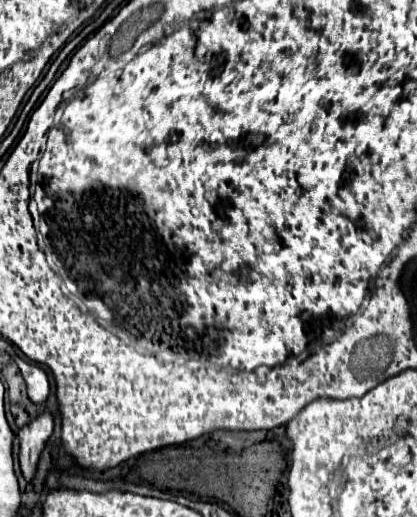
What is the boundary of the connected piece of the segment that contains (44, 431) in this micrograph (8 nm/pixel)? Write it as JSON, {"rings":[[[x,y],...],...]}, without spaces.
{"rings":[[[42,412],[32,424],[24,426],[20,430],[20,468],[22,474],[28,482],[32,482],[36,468],[38,468],[38,460],[40,454],[48,442],[48,438],[52,436],[54,430],[54,420],[50,412]]]}

